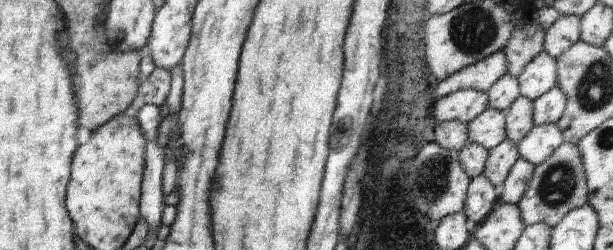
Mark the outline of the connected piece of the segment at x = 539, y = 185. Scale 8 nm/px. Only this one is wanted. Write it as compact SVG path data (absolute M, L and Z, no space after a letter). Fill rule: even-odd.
M564 142L543 164L535 167L528 189L517 206L521 213L521 220L526 226L545 223L554 227L568 212L587 202L587 180L585 180L581 152L576 144Z

